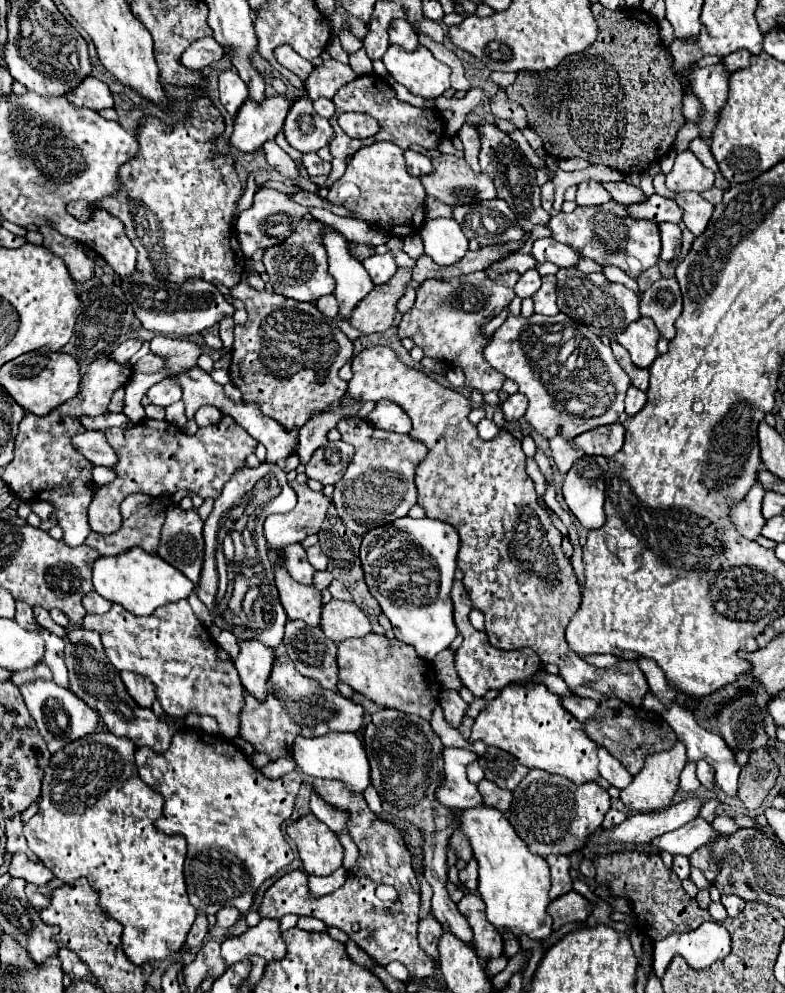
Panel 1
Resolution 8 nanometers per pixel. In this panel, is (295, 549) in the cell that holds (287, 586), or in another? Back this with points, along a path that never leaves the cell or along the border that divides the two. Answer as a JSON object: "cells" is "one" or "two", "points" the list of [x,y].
{"cells":"two","points":[[279,560],[284,565],[284,568],[286,568],[286,570],[290,573],[290,576],[294,578],[294,580],[297,580],[300,584],[312,585]]}

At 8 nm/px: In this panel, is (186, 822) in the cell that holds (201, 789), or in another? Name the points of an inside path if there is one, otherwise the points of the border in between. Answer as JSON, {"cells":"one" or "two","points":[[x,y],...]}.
{"cells":"one","points":[[199,807]]}

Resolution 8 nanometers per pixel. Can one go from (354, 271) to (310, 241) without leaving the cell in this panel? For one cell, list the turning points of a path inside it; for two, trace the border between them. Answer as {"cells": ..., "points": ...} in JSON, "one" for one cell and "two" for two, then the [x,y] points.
{"cells":"two","points":[[326,226],[321,229],[321,241],[323,241],[328,255],[327,261],[330,274],[336,281],[334,293]]}

